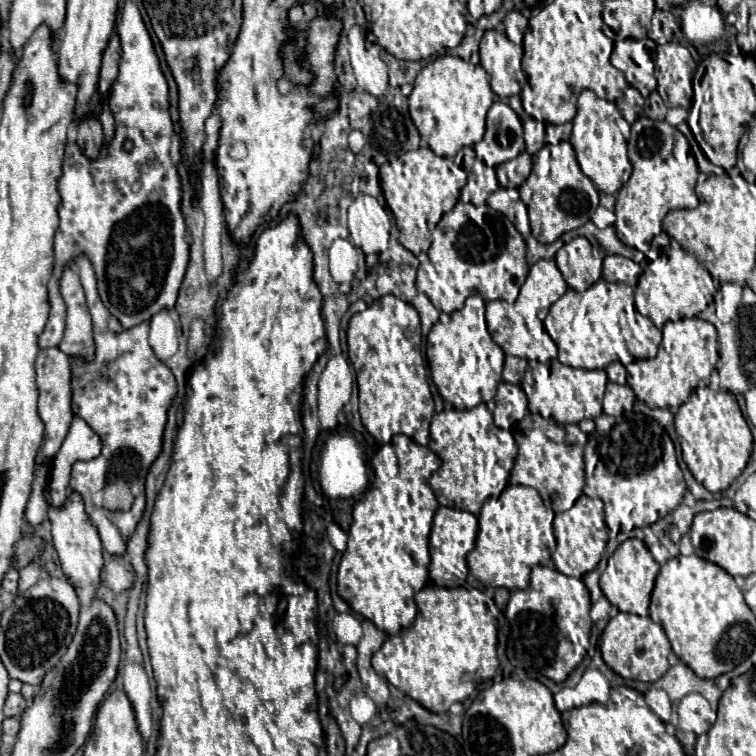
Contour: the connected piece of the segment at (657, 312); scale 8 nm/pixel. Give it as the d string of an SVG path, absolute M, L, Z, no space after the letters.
M675 240L653 260L641 274L635 288L635 308L651 318L657 328L663 328L667 320L679 320L685 316L697 316L709 304L715 294L713 278L703 268L703 264L689 252L685 252Z

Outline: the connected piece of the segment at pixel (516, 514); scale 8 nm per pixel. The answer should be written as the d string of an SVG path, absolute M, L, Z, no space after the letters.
M507 486L499 498L483 504L478 514L475 548L467 556L469 572L487 586L527 590L533 566L551 566L551 546L556 546L553 510L543 504L539 492L529 486Z

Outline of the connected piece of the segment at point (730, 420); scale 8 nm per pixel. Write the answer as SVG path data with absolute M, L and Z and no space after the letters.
M709 386L693 390L689 400L675 414L675 430L687 468L709 492L729 488L748 463L753 436L735 396L727 390L715 391Z

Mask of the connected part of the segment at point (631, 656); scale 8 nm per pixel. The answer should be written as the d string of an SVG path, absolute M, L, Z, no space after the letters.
M619 612L617 616L613 616L607 624L607 628L603 630L601 636L601 654L605 664L617 672L623 678L629 680L641 680L641 682L655 682L659 680L667 668L667 656L671 654L671 644L663 632L663 628L659 624L655 624L651 618L641 618L637 614L625 614Z

